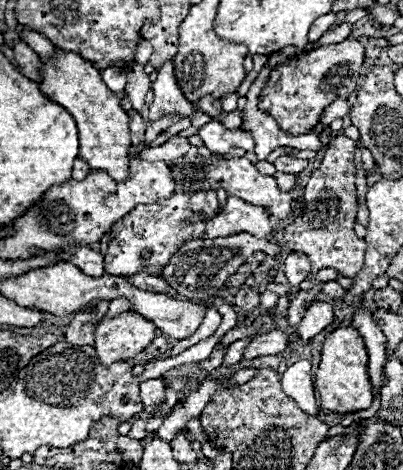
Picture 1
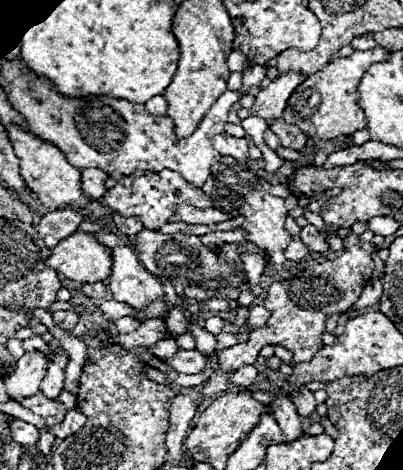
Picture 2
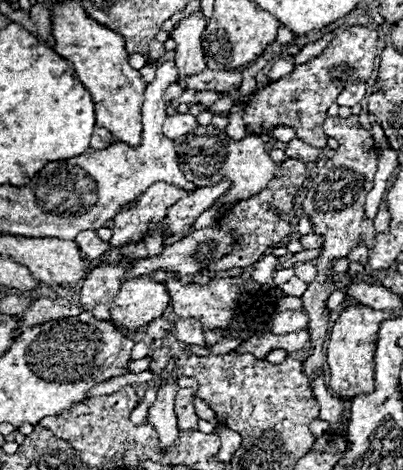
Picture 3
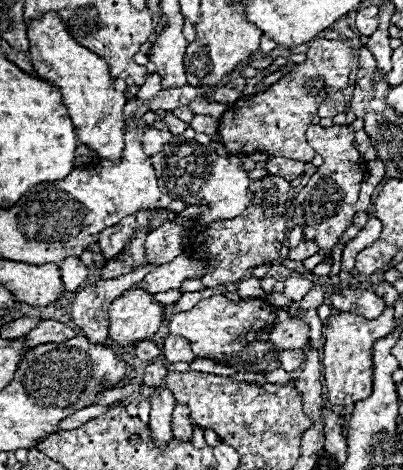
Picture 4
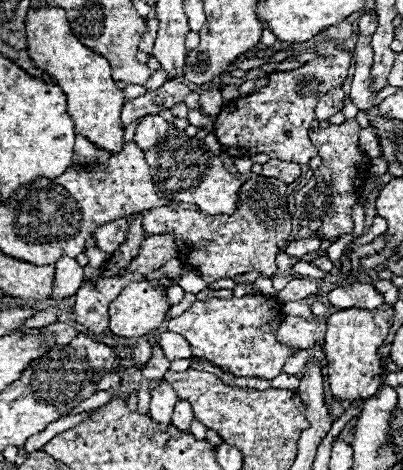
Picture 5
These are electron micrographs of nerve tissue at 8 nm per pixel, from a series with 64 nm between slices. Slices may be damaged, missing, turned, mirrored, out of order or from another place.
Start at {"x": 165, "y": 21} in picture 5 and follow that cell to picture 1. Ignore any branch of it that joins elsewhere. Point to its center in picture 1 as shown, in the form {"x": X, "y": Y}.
{"x": 168, "y": 98}

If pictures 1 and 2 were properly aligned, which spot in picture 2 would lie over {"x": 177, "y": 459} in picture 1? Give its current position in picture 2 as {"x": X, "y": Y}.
{"x": 37, "y": 390}

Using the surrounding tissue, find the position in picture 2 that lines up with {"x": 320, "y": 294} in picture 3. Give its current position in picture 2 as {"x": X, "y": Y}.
{"x": 237, "y": 361}

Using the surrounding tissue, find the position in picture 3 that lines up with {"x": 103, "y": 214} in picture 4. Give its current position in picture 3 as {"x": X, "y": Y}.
{"x": 117, "y": 191}

